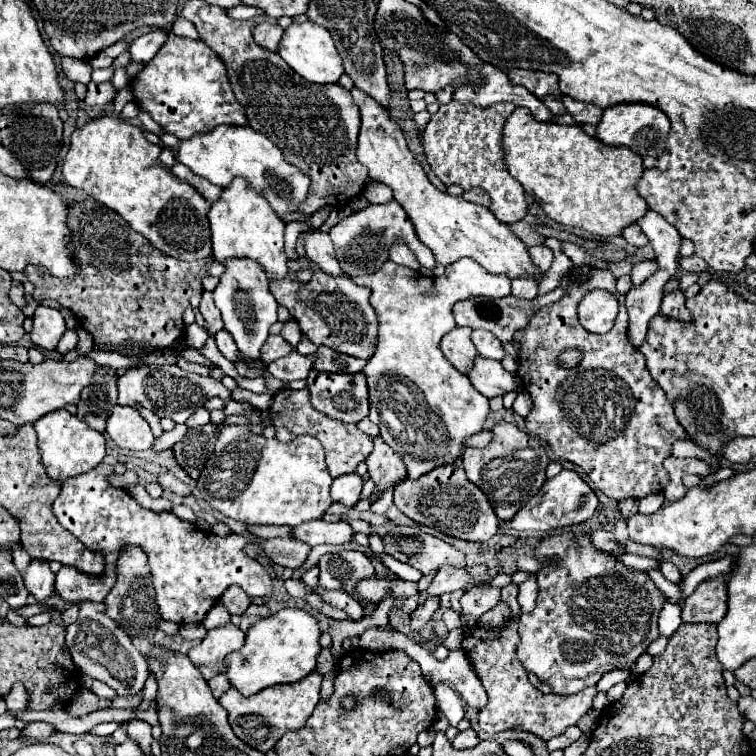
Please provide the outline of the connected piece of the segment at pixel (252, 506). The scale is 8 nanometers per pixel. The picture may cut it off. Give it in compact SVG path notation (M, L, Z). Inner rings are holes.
M211 411L211 423L219 429L213 455L207 459L197 479L201 497L219 513L241 523L289 525L321 519L329 505L331 475L325 467L325 453L311 435L301 435L289 443L265 439L243 425L223 425L225 413Z

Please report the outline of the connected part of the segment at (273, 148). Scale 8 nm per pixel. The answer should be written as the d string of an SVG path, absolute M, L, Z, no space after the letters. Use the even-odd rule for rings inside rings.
M219 125L209 133L197 133L191 139L179 141L177 161L219 187L227 187L235 177L247 179L247 183L261 193L277 213L297 211L297 205L303 203L309 191L307 175L291 167L279 147L249 125Z

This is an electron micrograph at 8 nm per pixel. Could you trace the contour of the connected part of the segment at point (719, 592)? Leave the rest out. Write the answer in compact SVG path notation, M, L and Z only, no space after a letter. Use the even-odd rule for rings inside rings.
M723 577L703 581L681 609L683 623L719 623L727 611L727 583Z

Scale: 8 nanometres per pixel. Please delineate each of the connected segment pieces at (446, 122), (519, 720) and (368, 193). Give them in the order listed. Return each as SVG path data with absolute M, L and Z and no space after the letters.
M449 101L441 105L431 117L423 131L423 149L430 169L445 185L461 185L465 191L473 187L483 187L491 197L491 213L501 223L517 223L527 215L525 191L517 179L509 175L503 161L501 149L501 129L511 115L515 105L499 103L491 107L459 105L459 101Z
M509 619L509 623L501 629L485 629L477 625L473 629L463 629L463 631L465 631L463 651L467 659L471 659L475 673L489 695L489 701L481 711L483 731L493 735L493 733L507 731L507 729L523 729L541 737L543 741L549 741L551 737L561 735L567 727L577 725L577 721L591 709L591 701L597 695L595 687L587 687L579 695L561 697L553 693L541 695L529 683L527 671L515 655L515 647L519 645L515 619Z
M373 183L369 185L365 191L363 191L363 197L369 201L369 203L387 203L393 199L393 193L387 185L383 183Z

